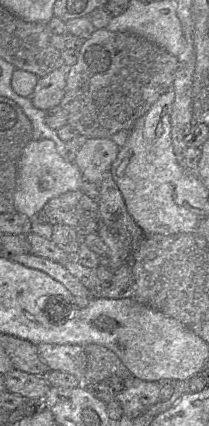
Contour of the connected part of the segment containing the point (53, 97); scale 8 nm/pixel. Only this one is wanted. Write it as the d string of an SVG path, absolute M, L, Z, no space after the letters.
M66 66L55 69L43 77L39 77L30 96L33 105L37 109L44 111L60 105L65 94L66 82Z

